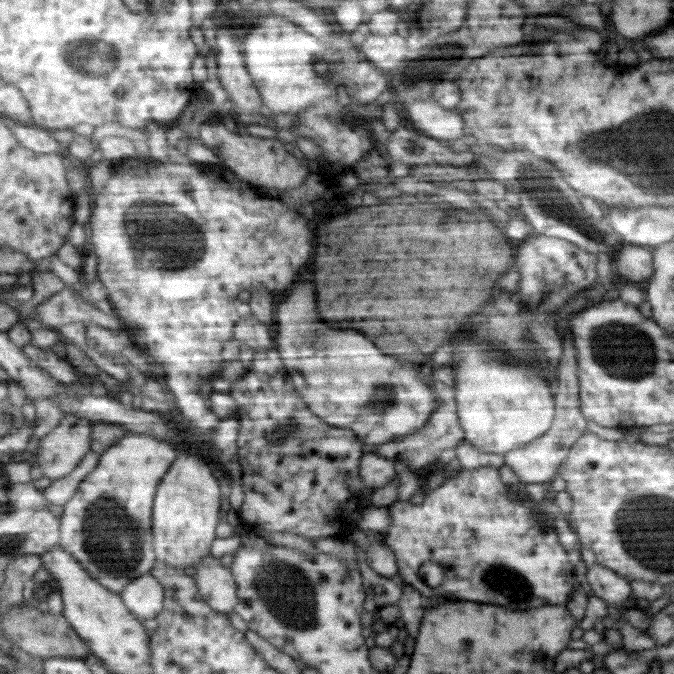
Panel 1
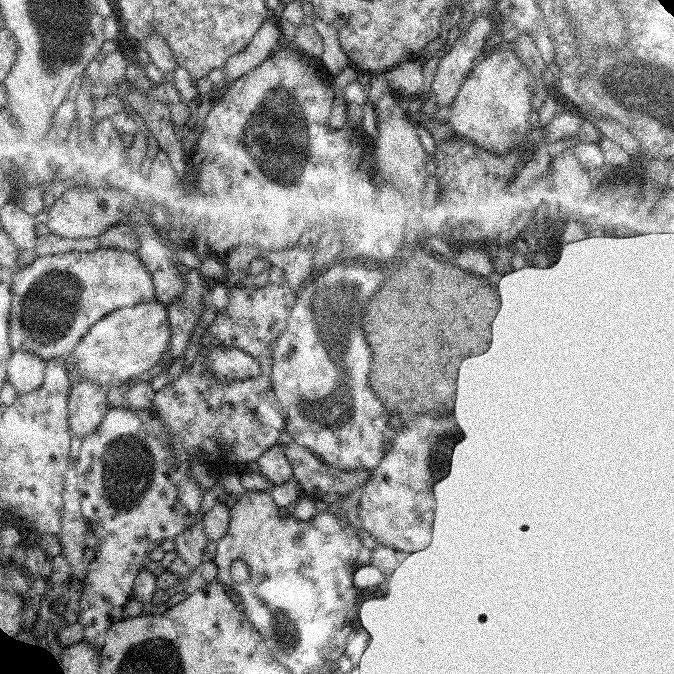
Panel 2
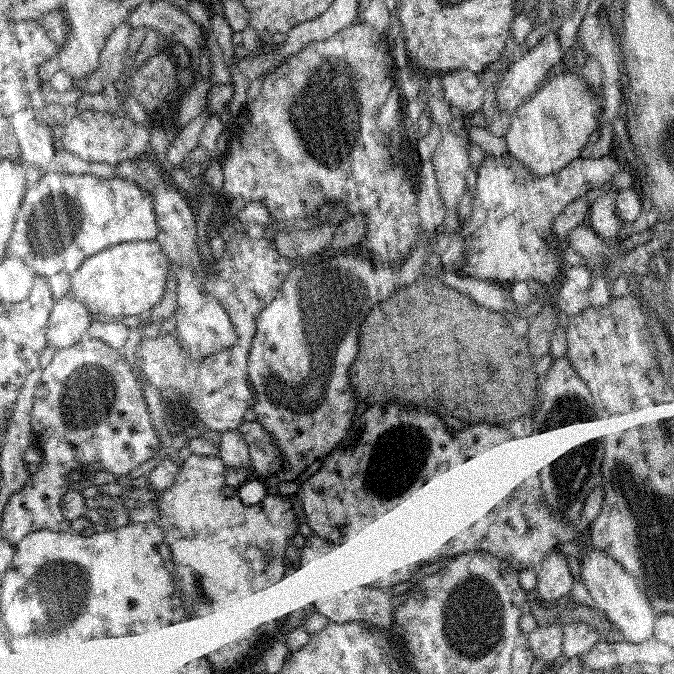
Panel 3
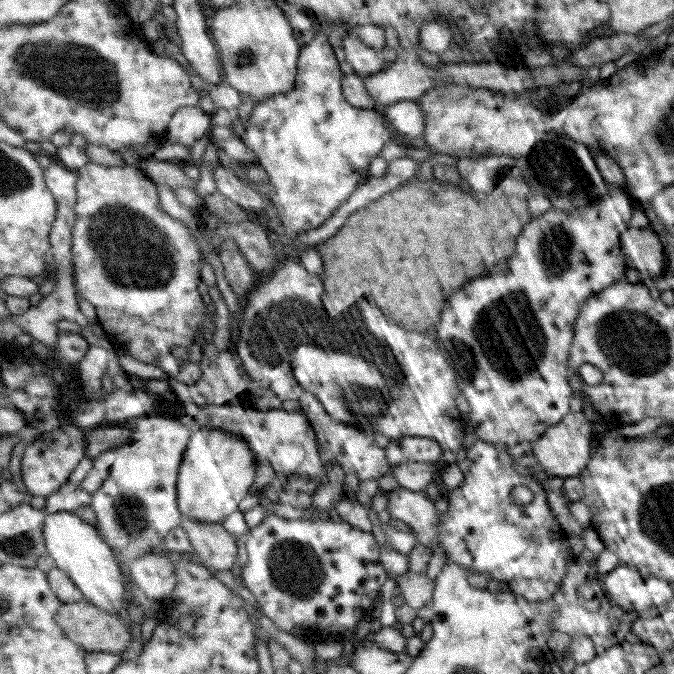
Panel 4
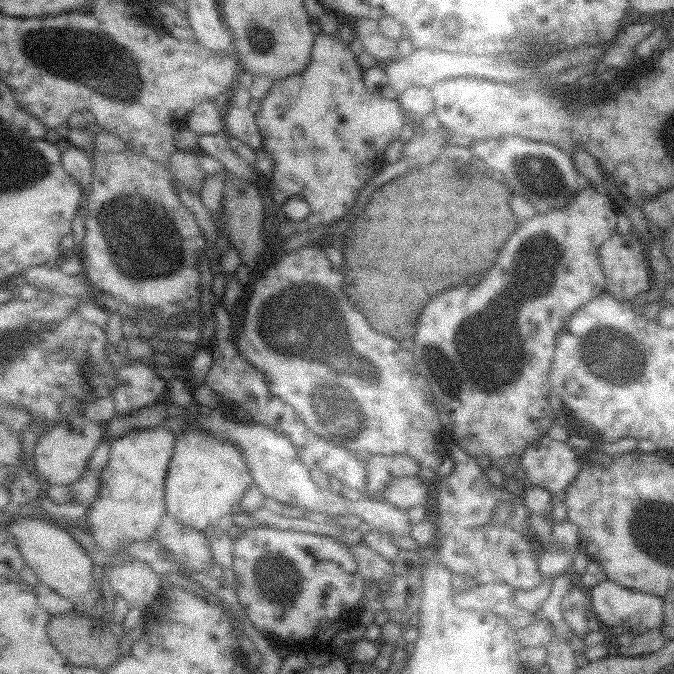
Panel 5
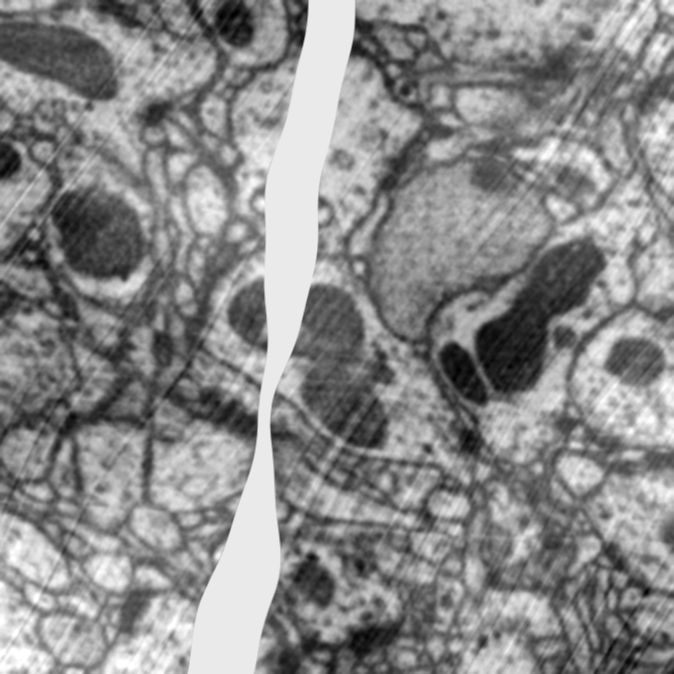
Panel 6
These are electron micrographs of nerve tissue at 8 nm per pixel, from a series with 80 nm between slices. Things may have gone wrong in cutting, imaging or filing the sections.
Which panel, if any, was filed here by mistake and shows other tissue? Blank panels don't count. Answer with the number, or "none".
none

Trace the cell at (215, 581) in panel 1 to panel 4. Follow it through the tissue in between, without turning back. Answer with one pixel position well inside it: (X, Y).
(213, 544)

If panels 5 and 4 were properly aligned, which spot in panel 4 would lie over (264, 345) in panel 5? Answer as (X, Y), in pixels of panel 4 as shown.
(248, 358)

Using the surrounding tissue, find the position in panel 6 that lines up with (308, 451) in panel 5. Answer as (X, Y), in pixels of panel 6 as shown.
(323, 454)

